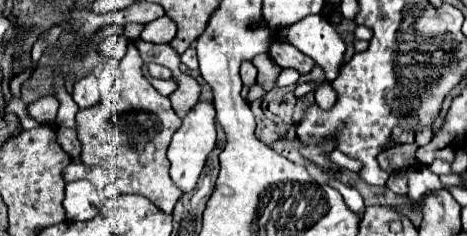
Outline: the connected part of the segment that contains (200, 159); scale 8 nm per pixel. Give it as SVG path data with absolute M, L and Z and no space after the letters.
M196 103L196 107L192 111L188 111L188 115L184 115L182 119L182 127L174 133L172 143L168 147L168 159L172 163L170 167L170 177L172 181L184 191L192 191L196 187L198 175L206 163L208 153L214 149L216 145L216 127L214 127L214 105L212 103Z

